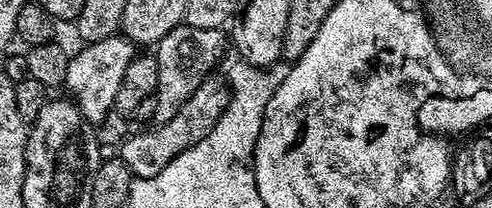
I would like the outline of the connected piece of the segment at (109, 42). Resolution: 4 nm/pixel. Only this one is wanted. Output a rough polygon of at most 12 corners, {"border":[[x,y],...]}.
{"border":[[117,34],[84,44],[63,87],[89,125],[113,111],[134,55]]}

